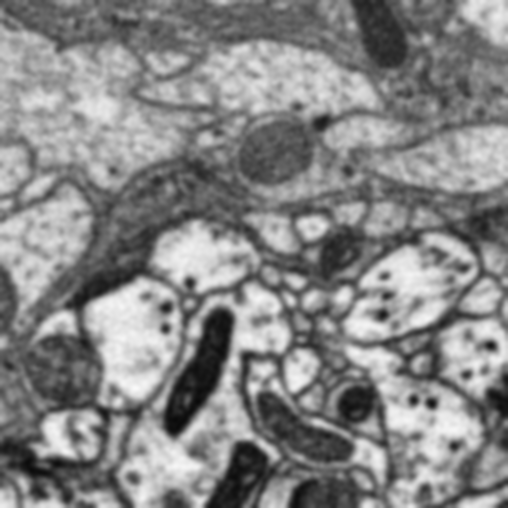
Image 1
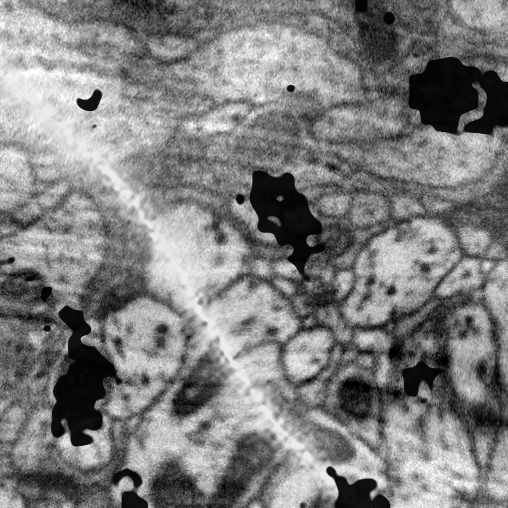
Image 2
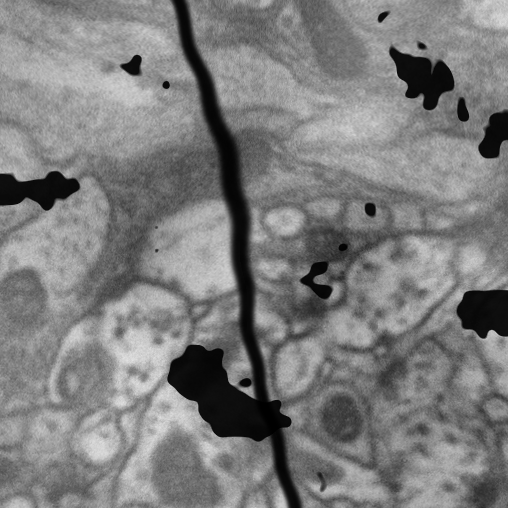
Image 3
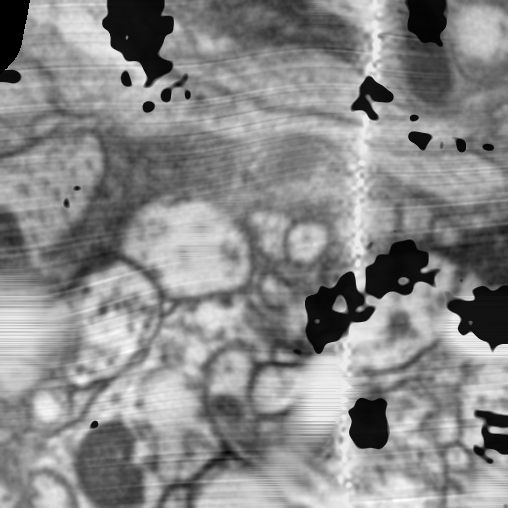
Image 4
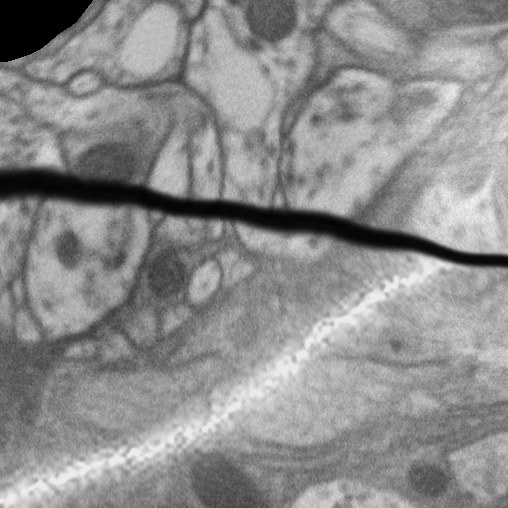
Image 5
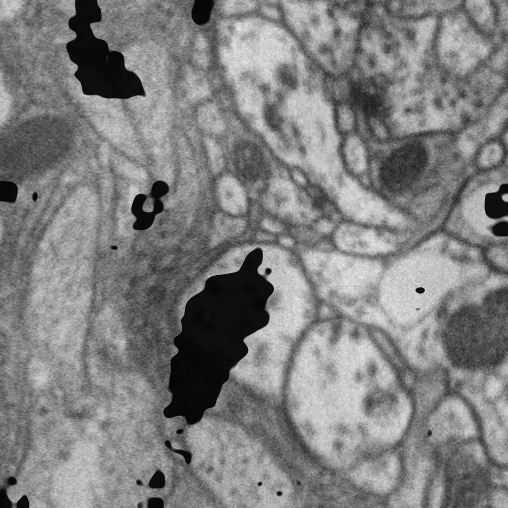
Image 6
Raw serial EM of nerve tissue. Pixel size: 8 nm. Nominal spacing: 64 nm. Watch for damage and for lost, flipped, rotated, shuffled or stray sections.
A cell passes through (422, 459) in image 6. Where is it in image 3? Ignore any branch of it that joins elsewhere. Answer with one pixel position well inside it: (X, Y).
(48, 439)

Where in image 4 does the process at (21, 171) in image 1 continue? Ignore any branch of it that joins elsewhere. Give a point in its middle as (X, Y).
(15, 91)

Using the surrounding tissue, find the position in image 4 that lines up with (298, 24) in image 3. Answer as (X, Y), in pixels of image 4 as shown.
(400, 44)

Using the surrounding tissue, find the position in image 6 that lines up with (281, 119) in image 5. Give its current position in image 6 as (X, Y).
(380, 328)

